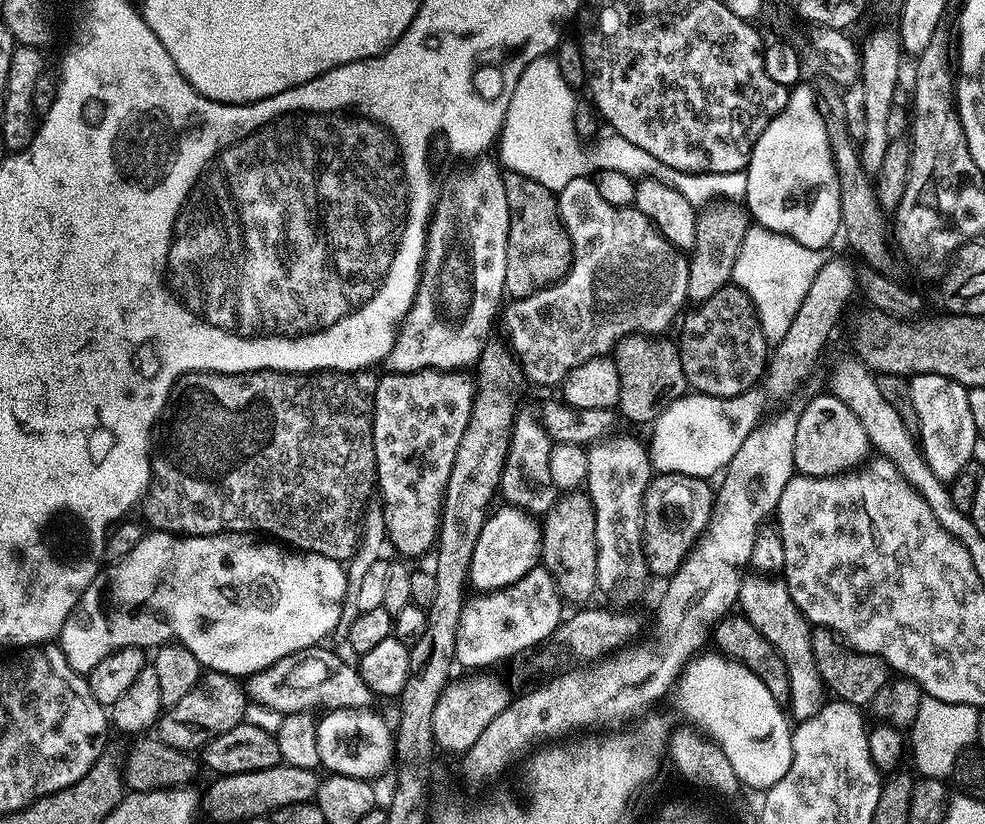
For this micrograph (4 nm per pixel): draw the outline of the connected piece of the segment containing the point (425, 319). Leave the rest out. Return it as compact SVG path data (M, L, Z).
M499 165L490 168L469 169L466 192L470 196L470 204L462 208L466 220L462 220L462 236L468 236L474 246L476 256L476 306L464 316L458 314L458 324L448 322L450 308L446 314L438 318L434 308L430 312L424 310L426 304L412 308L404 316L399 325L396 341L386 361L388 372L417 372L423 368L443 368L445 370L462 370L468 365L475 365L484 352L487 336L492 332L492 323L497 323L498 313L506 293L506 254L508 253L508 231L510 230L510 206L506 206L506 186Z

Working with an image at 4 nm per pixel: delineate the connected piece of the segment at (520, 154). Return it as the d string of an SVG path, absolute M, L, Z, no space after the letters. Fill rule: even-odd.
M551 55L530 62L522 70L522 78L518 78L518 86L514 86L514 98L510 98L504 127L500 129L499 163L507 171L522 174L553 194L560 193L566 182L581 175L590 160L585 153L584 156L580 153L580 144L576 141L576 96Z

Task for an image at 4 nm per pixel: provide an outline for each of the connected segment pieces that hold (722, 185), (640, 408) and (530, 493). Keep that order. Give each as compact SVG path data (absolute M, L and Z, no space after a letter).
M607 134L596 144L596 149L590 152L590 160L593 165L597 164L597 169L618 170L622 174L631 176L633 180L639 182L645 178L655 178L663 184L668 184L686 198L693 208L700 210L713 202L740 202L746 194L747 171L743 172L679 172L677 168L666 166L654 158L654 154L646 154L638 146L626 142L626 138L615 134Z
M641 334L621 340L614 349L614 359L618 366L620 402L618 412L621 417L636 422L652 420L661 415L665 408L679 400L689 391L690 376L685 369L679 347L668 338L651 338Z
M517 407L498 491L501 497L504 495L505 505L520 508L527 514L551 512L558 499L558 489L554 486L554 478L550 476L553 447L554 441L544 428L541 413L537 409L535 412L532 408Z

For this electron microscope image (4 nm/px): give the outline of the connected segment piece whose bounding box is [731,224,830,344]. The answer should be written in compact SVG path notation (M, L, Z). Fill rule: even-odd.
M757 224L748 228L735 256L731 281L751 299L765 338L770 344L781 341L783 335L790 330L815 275L829 258L825 249L804 247L786 235L765 233L764 228Z

